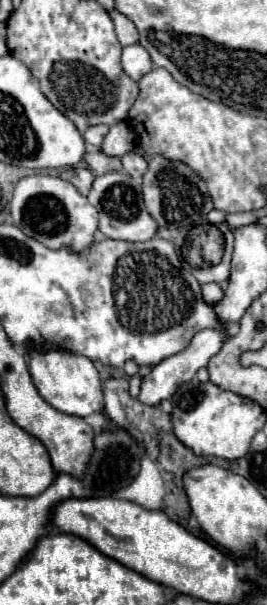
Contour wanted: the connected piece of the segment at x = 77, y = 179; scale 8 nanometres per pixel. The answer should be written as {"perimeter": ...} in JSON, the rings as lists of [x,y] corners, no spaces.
{"perimeter":[[[67,168],[65,172],[61,172],[61,178],[65,178],[67,182],[73,182],[73,186],[77,186],[79,194],[89,194],[89,188],[93,184],[93,174],[87,168]]]}

